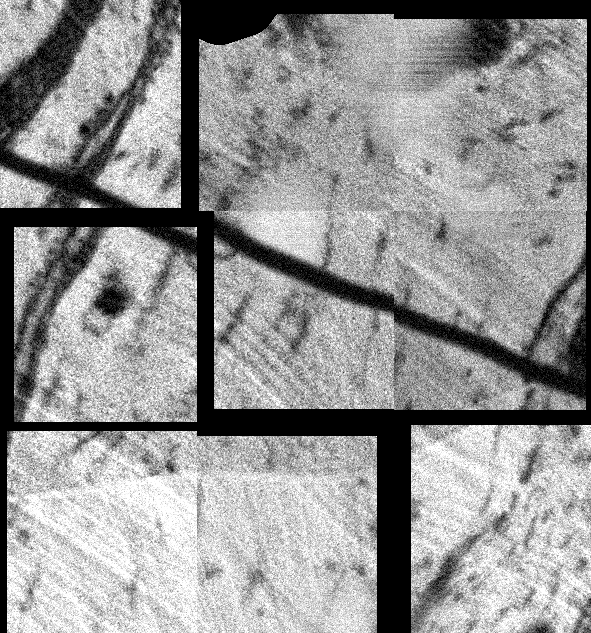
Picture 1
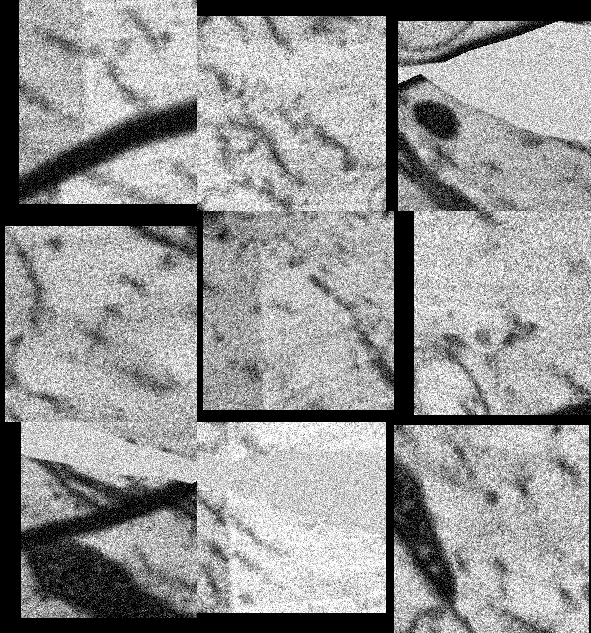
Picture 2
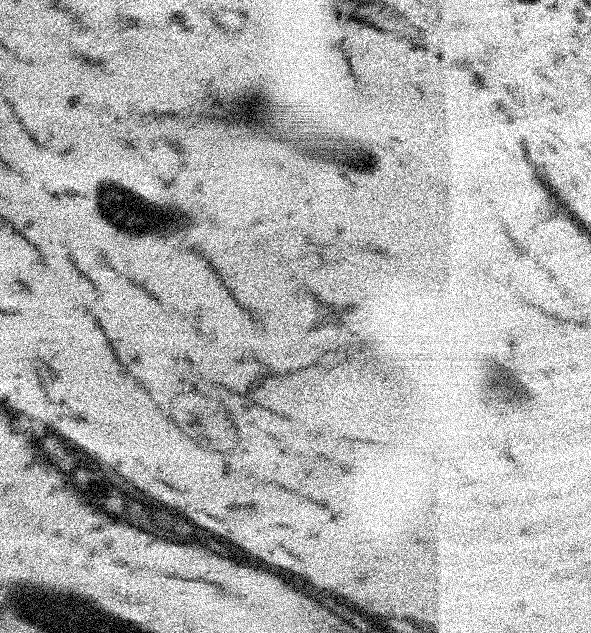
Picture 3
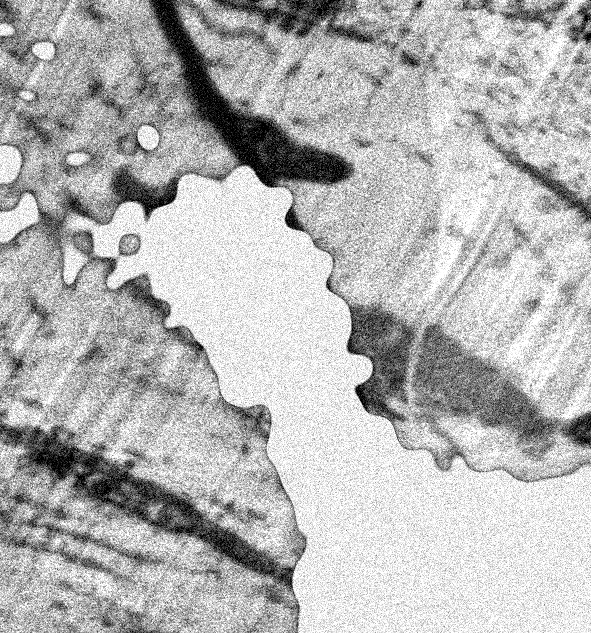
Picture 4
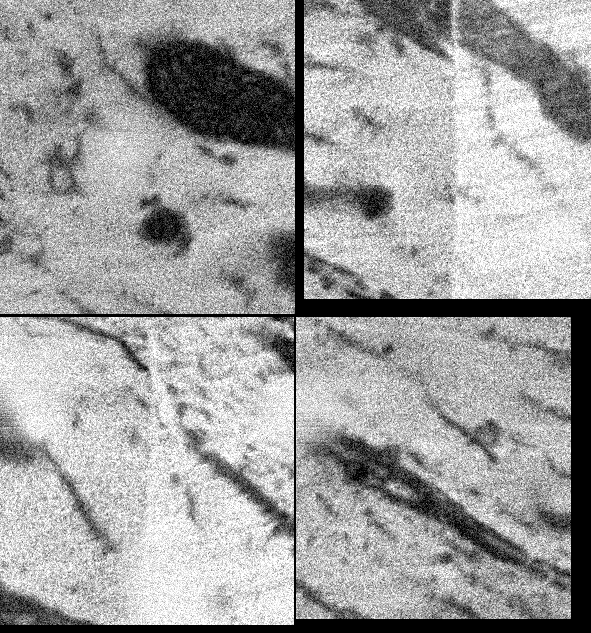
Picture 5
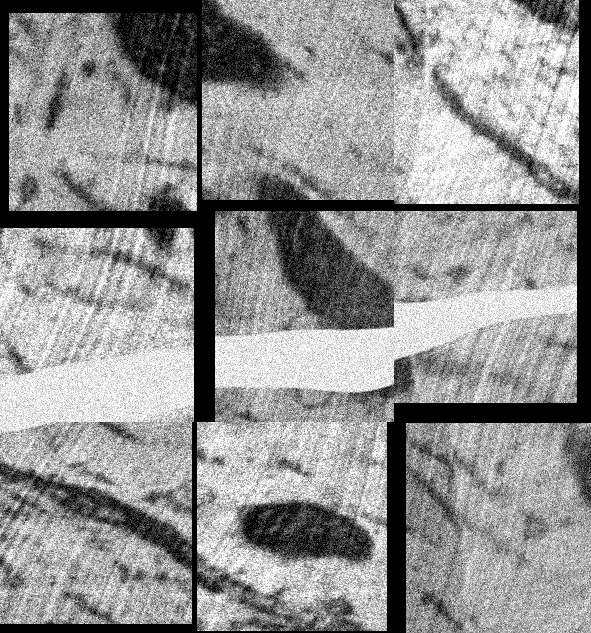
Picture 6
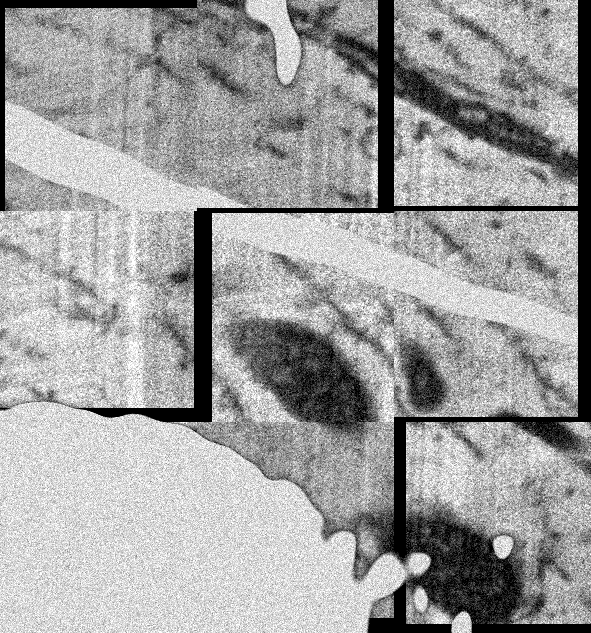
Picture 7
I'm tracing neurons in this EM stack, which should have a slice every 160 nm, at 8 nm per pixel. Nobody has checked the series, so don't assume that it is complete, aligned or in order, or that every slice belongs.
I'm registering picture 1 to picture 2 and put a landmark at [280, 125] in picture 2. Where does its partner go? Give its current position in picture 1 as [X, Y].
[262, 142]

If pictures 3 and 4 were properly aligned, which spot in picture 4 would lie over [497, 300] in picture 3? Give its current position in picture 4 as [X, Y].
[486, 294]

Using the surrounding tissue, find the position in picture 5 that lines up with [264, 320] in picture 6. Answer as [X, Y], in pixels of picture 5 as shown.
[511, 344]

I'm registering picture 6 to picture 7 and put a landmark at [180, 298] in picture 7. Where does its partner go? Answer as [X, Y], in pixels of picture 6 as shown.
[389, 320]

